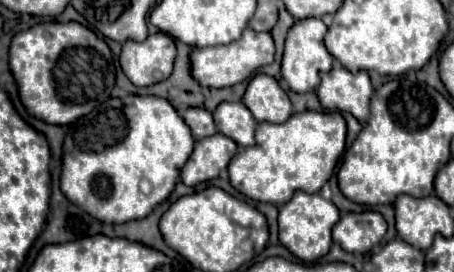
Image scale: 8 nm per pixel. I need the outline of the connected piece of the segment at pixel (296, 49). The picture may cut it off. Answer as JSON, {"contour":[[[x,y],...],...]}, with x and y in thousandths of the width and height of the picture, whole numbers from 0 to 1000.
{"contour":[[[670,66],[656,74],[630,132],[630,176],[626,176],[626,213],[621,213],[621,287],[630,294],[634,324],[648,338],[683,338],[700,324],[705,272],[722,265],[731,250],[731,199],[714,169],[714,125],[718,125],[718,88],[705,66]]]}

